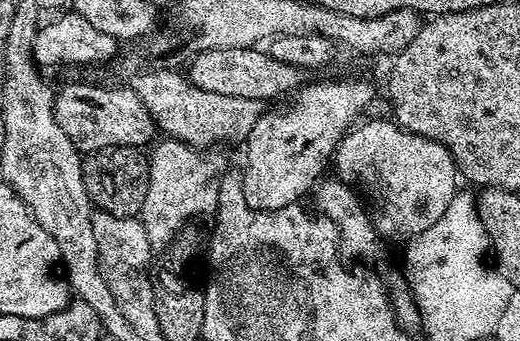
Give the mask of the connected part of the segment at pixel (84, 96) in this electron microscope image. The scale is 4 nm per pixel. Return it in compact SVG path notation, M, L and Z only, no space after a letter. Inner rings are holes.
M68 85L65 89L57 88L54 93L52 110L56 112L58 127L66 131L66 135L81 151L95 151L109 149L115 145L147 146L152 136L157 136L156 122L152 120L150 111L146 111L146 103L131 87L124 89L107 89L104 85Z

